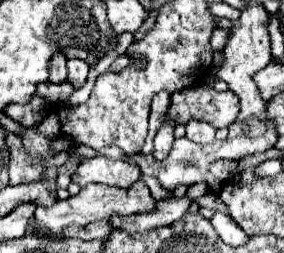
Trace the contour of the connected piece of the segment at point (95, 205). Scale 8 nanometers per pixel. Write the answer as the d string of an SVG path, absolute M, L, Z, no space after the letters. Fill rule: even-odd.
M141 179L137 183L133 183L133 187L129 191L115 189L109 185L87 185L75 197L69 197L65 201L55 201L51 207L37 207L33 223L37 223L43 229L49 229L53 233L59 233L63 227L67 227L71 223L87 225L87 223L107 219L113 215L127 217L127 215L137 215L137 213L149 213L149 211L155 211L155 205L157 205L157 201L151 197L149 187Z

